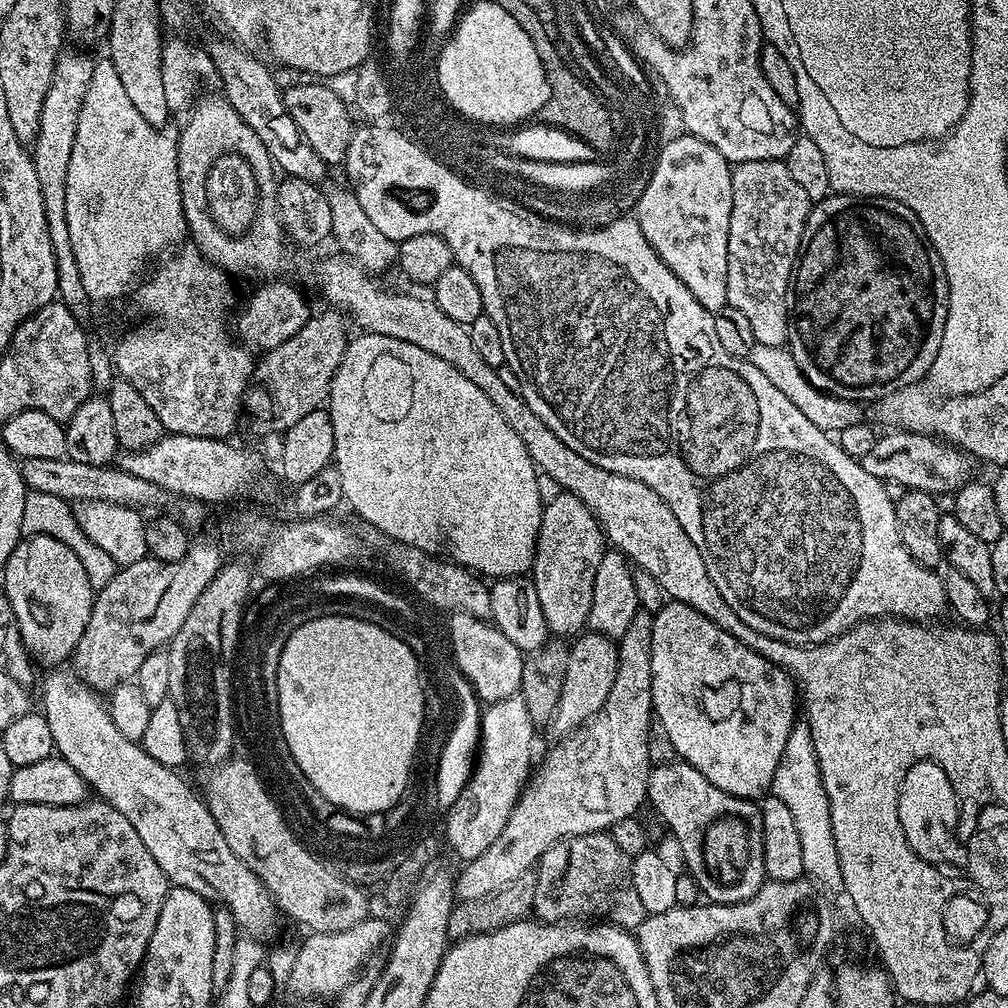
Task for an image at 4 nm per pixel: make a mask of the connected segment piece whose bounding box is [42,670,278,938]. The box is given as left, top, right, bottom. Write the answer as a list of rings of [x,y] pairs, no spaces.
[[[52,670],[44,680],[44,705],[42,711],[46,722],[50,722],[50,734],[54,734],[56,743],[55,751],[63,760],[70,762],[78,774],[87,782],[89,789],[106,804],[113,804],[118,814],[124,815],[138,830],[138,838],[150,850],[154,862],[162,866],[162,874],[166,874],[169,885],[189,888],[209,902],[219,902],[223,907],[234,914],[237,929],[243,930],[247,935],[257,938],[272,936],[276,932],[276,916],[278,907],[272,899],[270,890],[226,846],[226,838],[222,838],[222,830],[218,830],[218,822],[210,814],[207,804],[203,799],[183,780],[177,769],[162,766],[139,743],[125,738],[114,726],[114,718],[110,718],[107,707],[102,706],[101,693],[95,688],[88,687],[75,671],[60,672],[64,670]]]

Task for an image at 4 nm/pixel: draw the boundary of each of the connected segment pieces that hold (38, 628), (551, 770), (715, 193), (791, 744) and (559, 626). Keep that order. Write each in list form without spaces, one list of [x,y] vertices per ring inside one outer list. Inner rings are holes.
[[[25,536],[16,549],[10,554],[6,566],[2,570],[4,584],[2,590],[14,606],[14,618],[18,622],[18,630],[24,639],[24,646],[37,661],[48,666],[60,666],[64,659],[71,657],[76,651],[78,642],[86,630],[86,622],[90,622],[94,591],[86,576],[85,567],[78,560],[74,550],[50,536]]]
[[[640,609],[636,612],[633,621],[630,622],[629,629],[620,636],[616,644],[618,650],[618,674],[614,678],[614,686],[610,686],[610,695],[607,696],[604,707],[598,710],[598,714],[594,714],[588,723],[574,732],[567,733],[563,737],[561,744],[556,744],[548,752],[548,757],[544,760],[544,765],[540,768],[540,773],[535,773],[534,779],[521,791],[520,800],[514,806],[514,810],[510,814],[510,818],[506,822],[506,826],[502,826],[502,834],[498,834],[498,838],[494,838],[494,842],[490,842],[490,846],[486,850],[482,850],[482,854],[478,854],[478,858],[467,861],[463,865],[464,869],[454,876],[454,896],[457,901],[469,900],[470,898],[482,898],[482,894],[494,894],[494,890],[502,890],[502,886],[510,886],[510,882],[521,882],[524,876],[533,871],[539,865],[540,856],[550,846],[554,846],[558,841],[564,840],[568,836],[581,836],[582,834],[590,834],[591,832],[607,833],[618,822],[622,822],[622,818],[637,815],[641,804],[645,803],[648,795],[649,774],[652,769],[652,763],[648,756],[648,734],[651,719],[653,717],[653,668],[652,668],[652,650],[653,650],[653,613]]]
[[[679,134],[660,152],[660,157],[656,160],[656,165],[652,168],[652,177],[647,177],[644,188],[638,193],[634,205],[634,218],[638,222],[638,226],[642,230],[642,234],[646,234],[646,242],[652,244],[654,249],[662,258],[662,262],[671,272],[680,279],[686,286],[686,290],[690,290],[690,294],[694,294],[694,298],[698,298],[698,302],[702,302],[702,306],[708,312],[715,313],[718,309],[725,307],[728,303],[728,295],[726,294],[726,270],[728,269],[728,235],[730,234],[730,206],[732,205],[732,169],[733,165],[722,154],[718,154],[718,150],[714,150],[714,146],[710,146],[710,142],[699,140],[697,136],[687,134]]]
[[[797,722],[786,738],[786,750],[782,750],[778,770],[774,770],[771,795],[778,798],[790,809],[798,829],[798,838],[802,842],[802,866],[804,876],[821,889],[843,889],[842,866],[838,862],[838,848],[834,846],[832,827],[830,826],[830,802],[822,786],[822,774],[818,758],[814,754],[814,738],[806,722]]]
[[[561,490],[553,501],[544,504],[530,579],[553,637],[575,638],[588,628],[594,574],[598,574],[598,562],[602,562],[605,551],[604,531],[582,498]]]

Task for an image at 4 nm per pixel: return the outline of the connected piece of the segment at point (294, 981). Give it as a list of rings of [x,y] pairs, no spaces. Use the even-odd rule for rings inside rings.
[[[369,916],[348,930],[314,932],[297,945],[297,956],[285,989],[298,998],[331,997],[345,987],[373,957],[372,952],[387,939],[388,924],[382,918]]]

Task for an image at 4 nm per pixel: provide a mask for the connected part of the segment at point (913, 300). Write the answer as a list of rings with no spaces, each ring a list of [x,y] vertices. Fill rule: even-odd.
[[[830,194],[825,200],[813,203],[806,222],[804,243],[790,281],[786,348],[792,353],[792,359],[797,363],[798,370],[817,390],[838,399],[879,402],[882,397],[894,394],[894,390],[902,390],[911,384],[920,384],[923,376],[925,379],[931,373],[934,358],[938,358],[938,346],[942,346],[942,330],[946,330],[947,317],[948,283],[942,258],[938,258],[938,250],[934,250],[918,214],[914,214],[914,210],[910,210],[908,204],[887,198],[865,198],[843,194]]]

